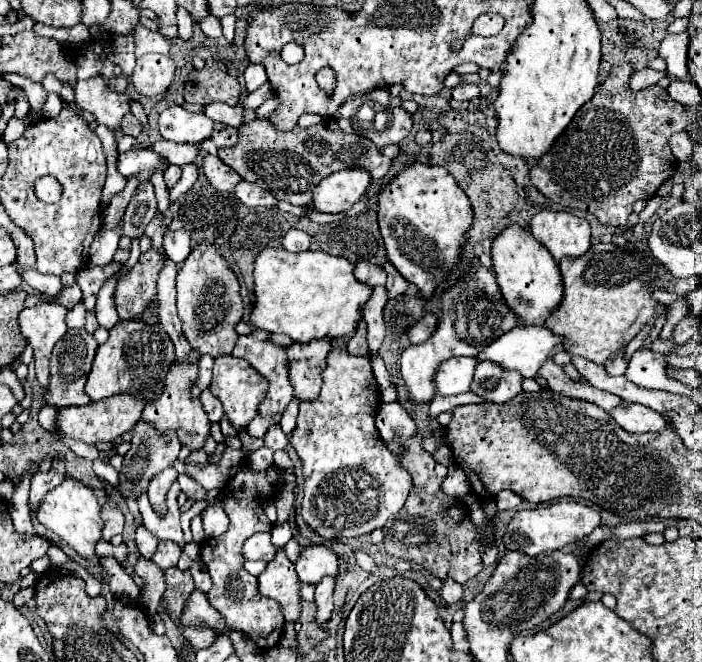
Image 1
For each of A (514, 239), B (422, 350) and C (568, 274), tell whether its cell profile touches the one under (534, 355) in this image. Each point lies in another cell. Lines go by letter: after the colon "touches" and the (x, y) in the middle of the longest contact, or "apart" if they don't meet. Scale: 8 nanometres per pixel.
A: touches (531, 323)
B: touches (495, 339)
C: touches (559, 337)

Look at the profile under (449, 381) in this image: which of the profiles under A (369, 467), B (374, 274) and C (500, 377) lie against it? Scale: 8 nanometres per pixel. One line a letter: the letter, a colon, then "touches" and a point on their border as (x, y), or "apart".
A: apart
B: apart
C: touches (473, 376)

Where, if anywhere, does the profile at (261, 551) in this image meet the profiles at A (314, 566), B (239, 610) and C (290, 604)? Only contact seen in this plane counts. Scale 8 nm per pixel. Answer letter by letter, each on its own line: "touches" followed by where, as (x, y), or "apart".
A: apart
B: touches (248, 538)
C: touches (273, 557)

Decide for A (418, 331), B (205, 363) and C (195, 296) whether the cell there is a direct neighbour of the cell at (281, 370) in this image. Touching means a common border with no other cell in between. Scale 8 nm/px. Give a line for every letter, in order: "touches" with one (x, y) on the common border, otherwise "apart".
A: apart
B: apart
C: touches (234, 344)

